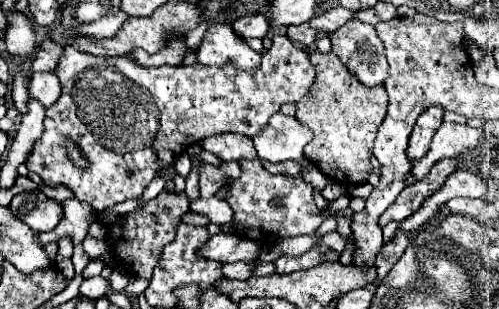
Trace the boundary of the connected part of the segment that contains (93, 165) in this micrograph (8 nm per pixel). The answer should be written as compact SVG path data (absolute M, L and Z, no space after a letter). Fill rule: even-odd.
M274 35L272 47L262 53L262 61L254 71L242 71L234 65L208 67L202 63L142 67L130 57L96 57L66 47L56 67L56 75L62 83L62 95L46 109L44 135L28 155L26 167L28 171L38 173L46 185L66 185L80 201L102 211L120 201L140 199L144 189L158 177L156 171L174 167L178 155L210 135L240 133L250 139L256 137L284 103L298 103L306 97L314 81L314 67L308 53L294 47L286 35ZM68 141L78 145L84 159L88 159L88 167L76 167L68 159Z

